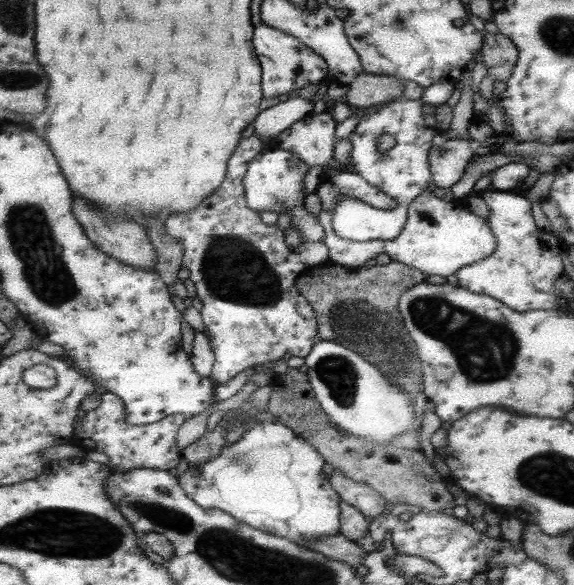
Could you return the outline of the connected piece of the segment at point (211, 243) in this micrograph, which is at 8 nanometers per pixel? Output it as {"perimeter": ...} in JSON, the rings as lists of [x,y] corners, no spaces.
{"perimeter":[[[259,133],[243,139],[230,160],[229,173],[223,186],[205,199],[199,208],[173,216],[165,222],[169,234],[185,246],[184,265],[192,273],[197,296],[204,304],[202,316],[212,335],[213,350],[217,354],[211,377],[218,385],[229,384],[242,370],[284,358],[287,352],[306,359],[319,339],[322,339],[318,313],[308,297],[299,290],[298,280],[308,268],[331,260],[330,248],[326,242],[304,242],[295,250],[287,242],[283,221],[275,225],[265,224],[259,212],[251,210],[247,202],[247,173],[251,161],[264,150],[265,142]]]}

